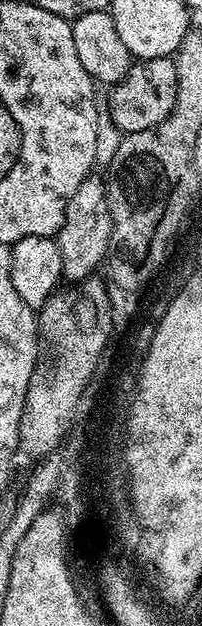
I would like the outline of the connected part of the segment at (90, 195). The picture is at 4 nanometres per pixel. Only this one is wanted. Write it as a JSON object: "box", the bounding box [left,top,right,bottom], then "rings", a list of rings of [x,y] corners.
{"box":[56,175,112,279],"rings":[[[96,175],[86,176],[76,187],[76,195],[66,208],[66,218],[56,235],[58,246],[60,247],[60,259],[62,260],[62,274],[65,278],[74,277],[81,279],[91,276],[94,269],[103,264],[106,260],[108,243],[112,235],[112,219],[108,211],[108,199],[106,198],[106,182]]]}

